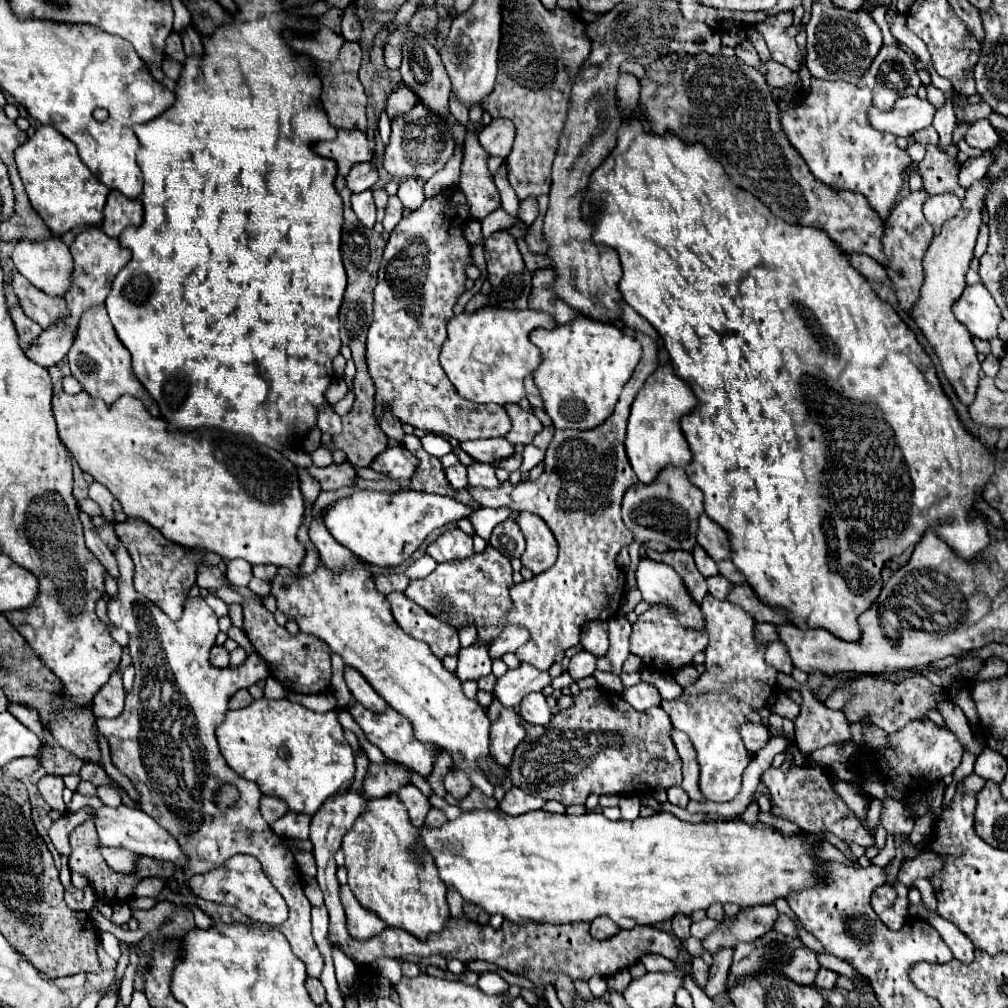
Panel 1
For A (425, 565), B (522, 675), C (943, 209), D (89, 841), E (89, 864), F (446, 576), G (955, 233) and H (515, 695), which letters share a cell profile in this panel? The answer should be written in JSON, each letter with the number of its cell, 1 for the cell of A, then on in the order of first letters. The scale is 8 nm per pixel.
{"A":1,"B":2,"C":3,"D":4,"E":4,"F":5,"G":6,"H":2}

